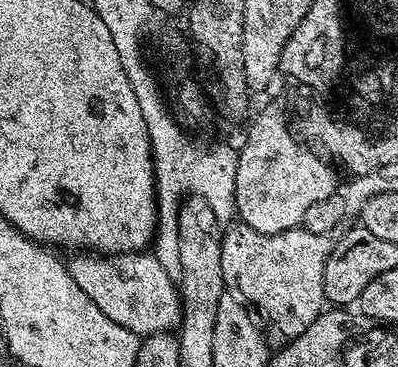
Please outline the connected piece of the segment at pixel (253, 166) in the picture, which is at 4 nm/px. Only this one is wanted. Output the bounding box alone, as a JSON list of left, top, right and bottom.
[232,104,337,234]

